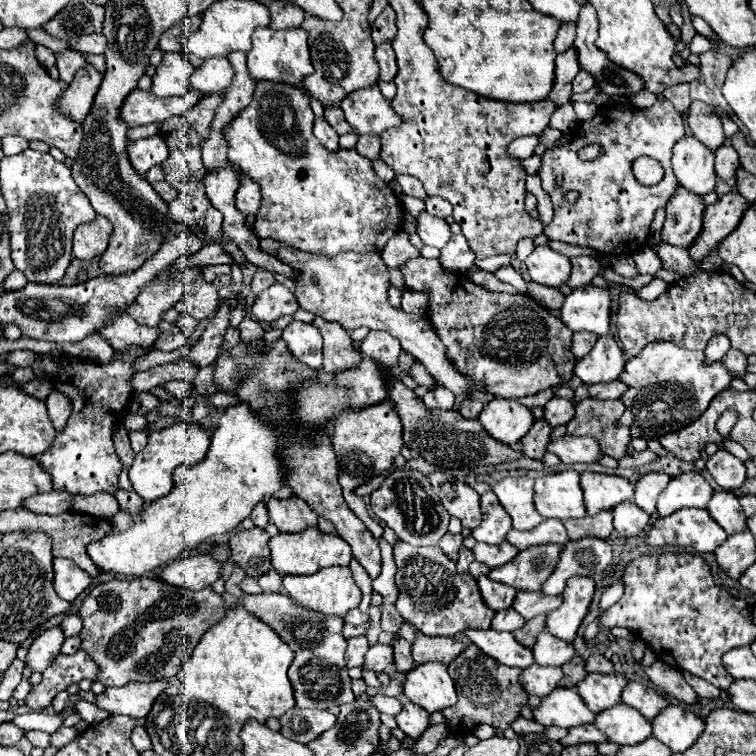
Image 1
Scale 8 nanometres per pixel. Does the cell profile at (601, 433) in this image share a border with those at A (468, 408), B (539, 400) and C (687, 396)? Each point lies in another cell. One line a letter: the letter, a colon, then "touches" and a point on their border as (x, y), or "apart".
A: apart
B: apart
C: touches (621, 415)

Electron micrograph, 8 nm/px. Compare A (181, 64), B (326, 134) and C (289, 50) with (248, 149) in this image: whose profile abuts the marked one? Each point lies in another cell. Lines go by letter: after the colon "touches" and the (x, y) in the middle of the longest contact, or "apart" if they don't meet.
A: apart
B: touches (319, 141)
C: touches (282, 83)

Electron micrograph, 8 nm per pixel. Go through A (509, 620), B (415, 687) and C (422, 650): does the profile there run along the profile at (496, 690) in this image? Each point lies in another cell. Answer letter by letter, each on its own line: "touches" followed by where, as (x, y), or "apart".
A: apart
B: touches (455, 688)
C: touches (457, 655)

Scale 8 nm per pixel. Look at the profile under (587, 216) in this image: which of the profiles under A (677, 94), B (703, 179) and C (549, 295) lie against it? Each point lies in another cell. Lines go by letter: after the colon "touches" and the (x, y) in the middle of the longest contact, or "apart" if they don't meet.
A: touches (673, 105)
B: touches (671, 161)
C: apart

